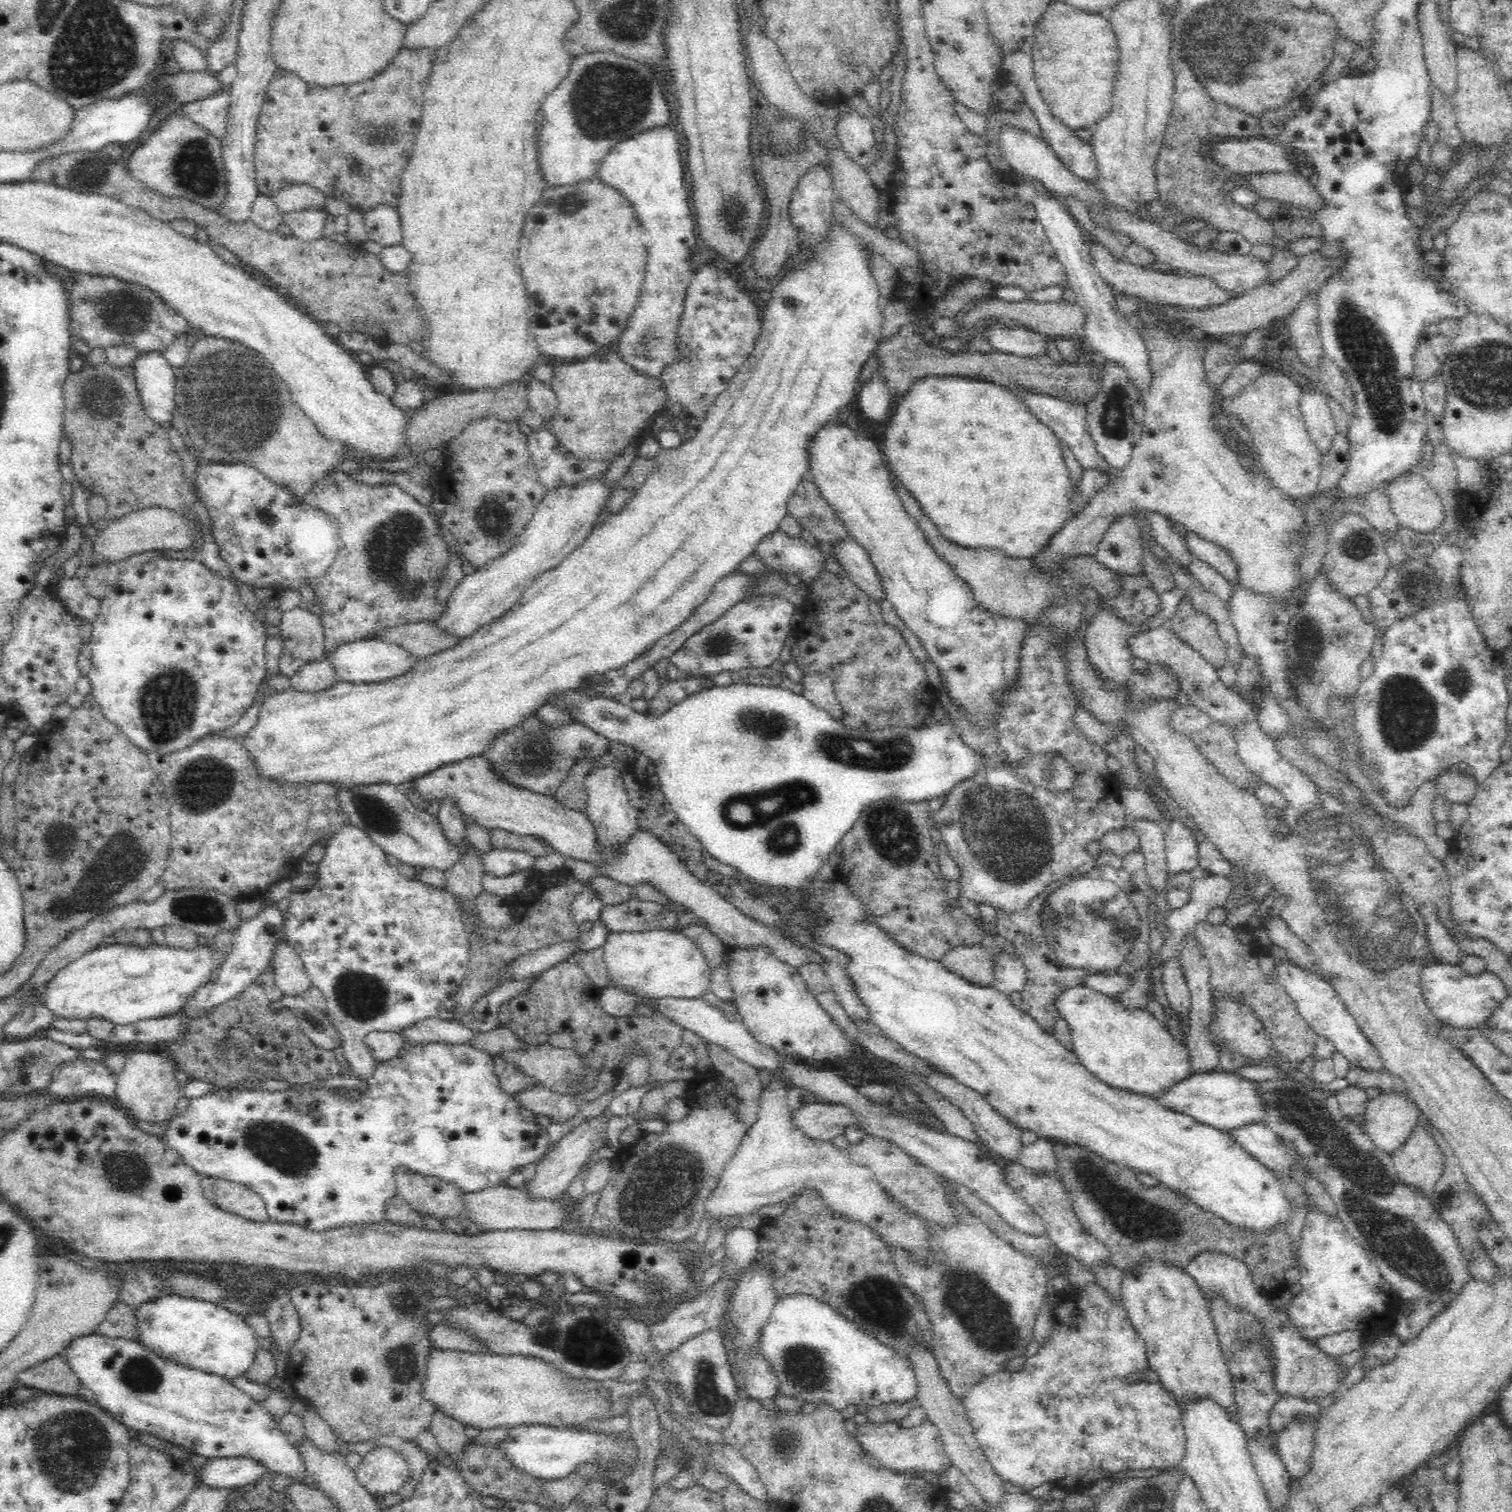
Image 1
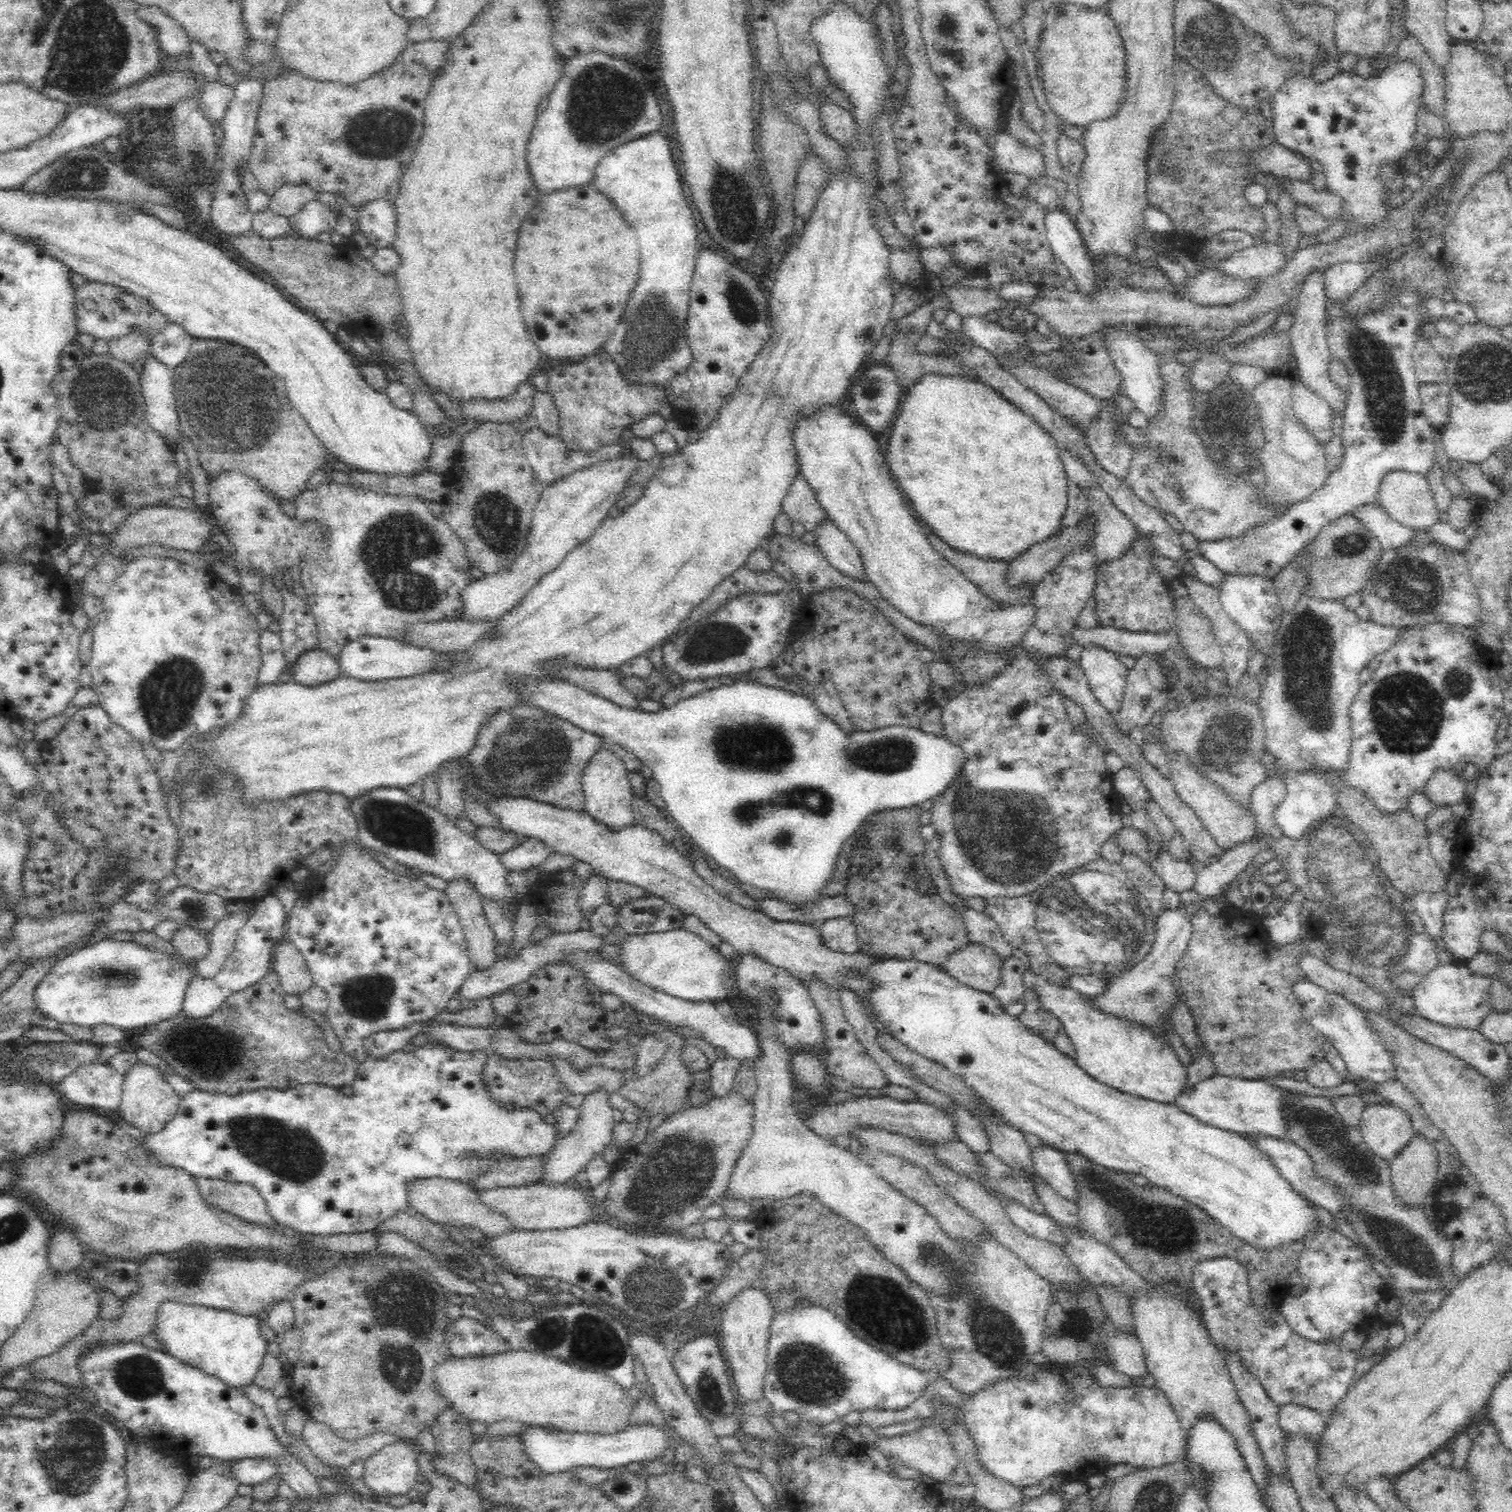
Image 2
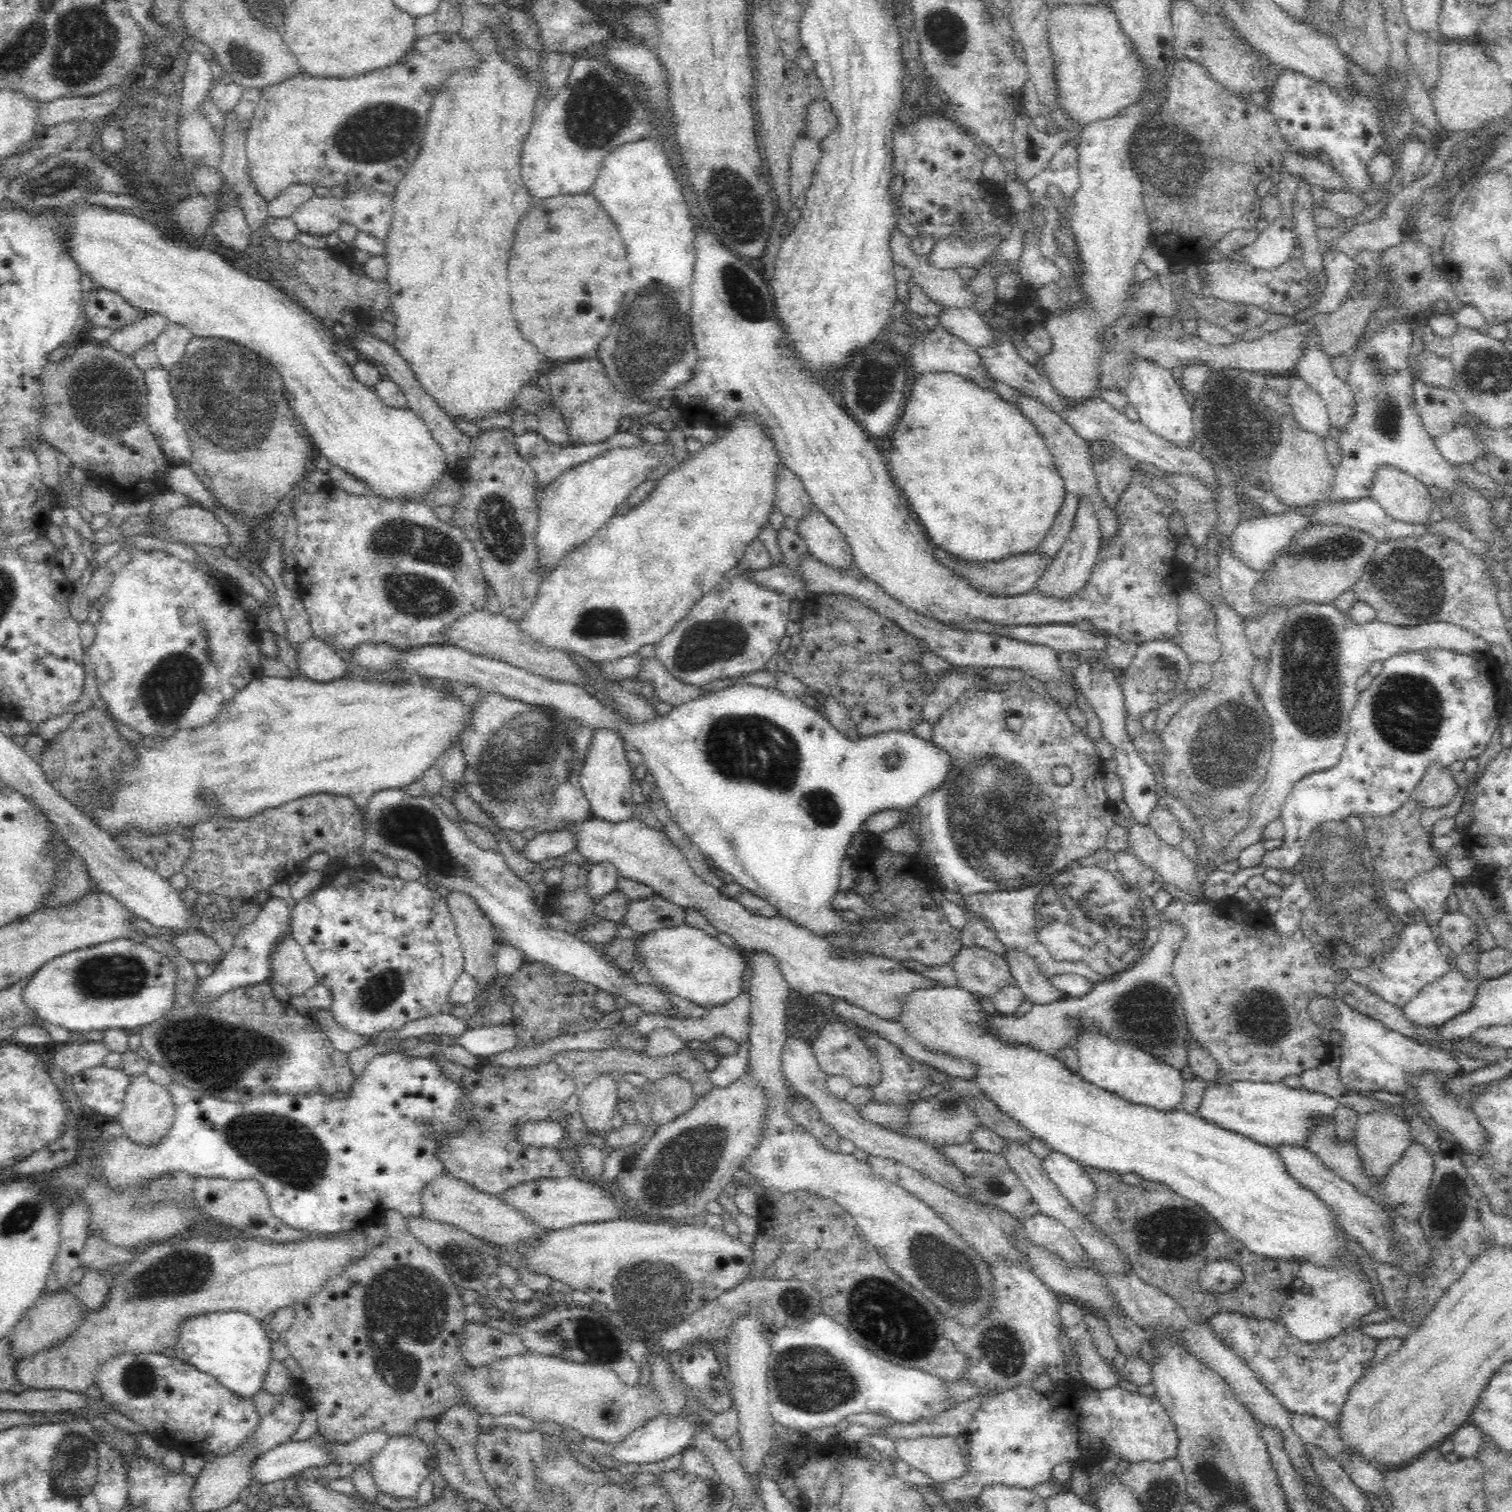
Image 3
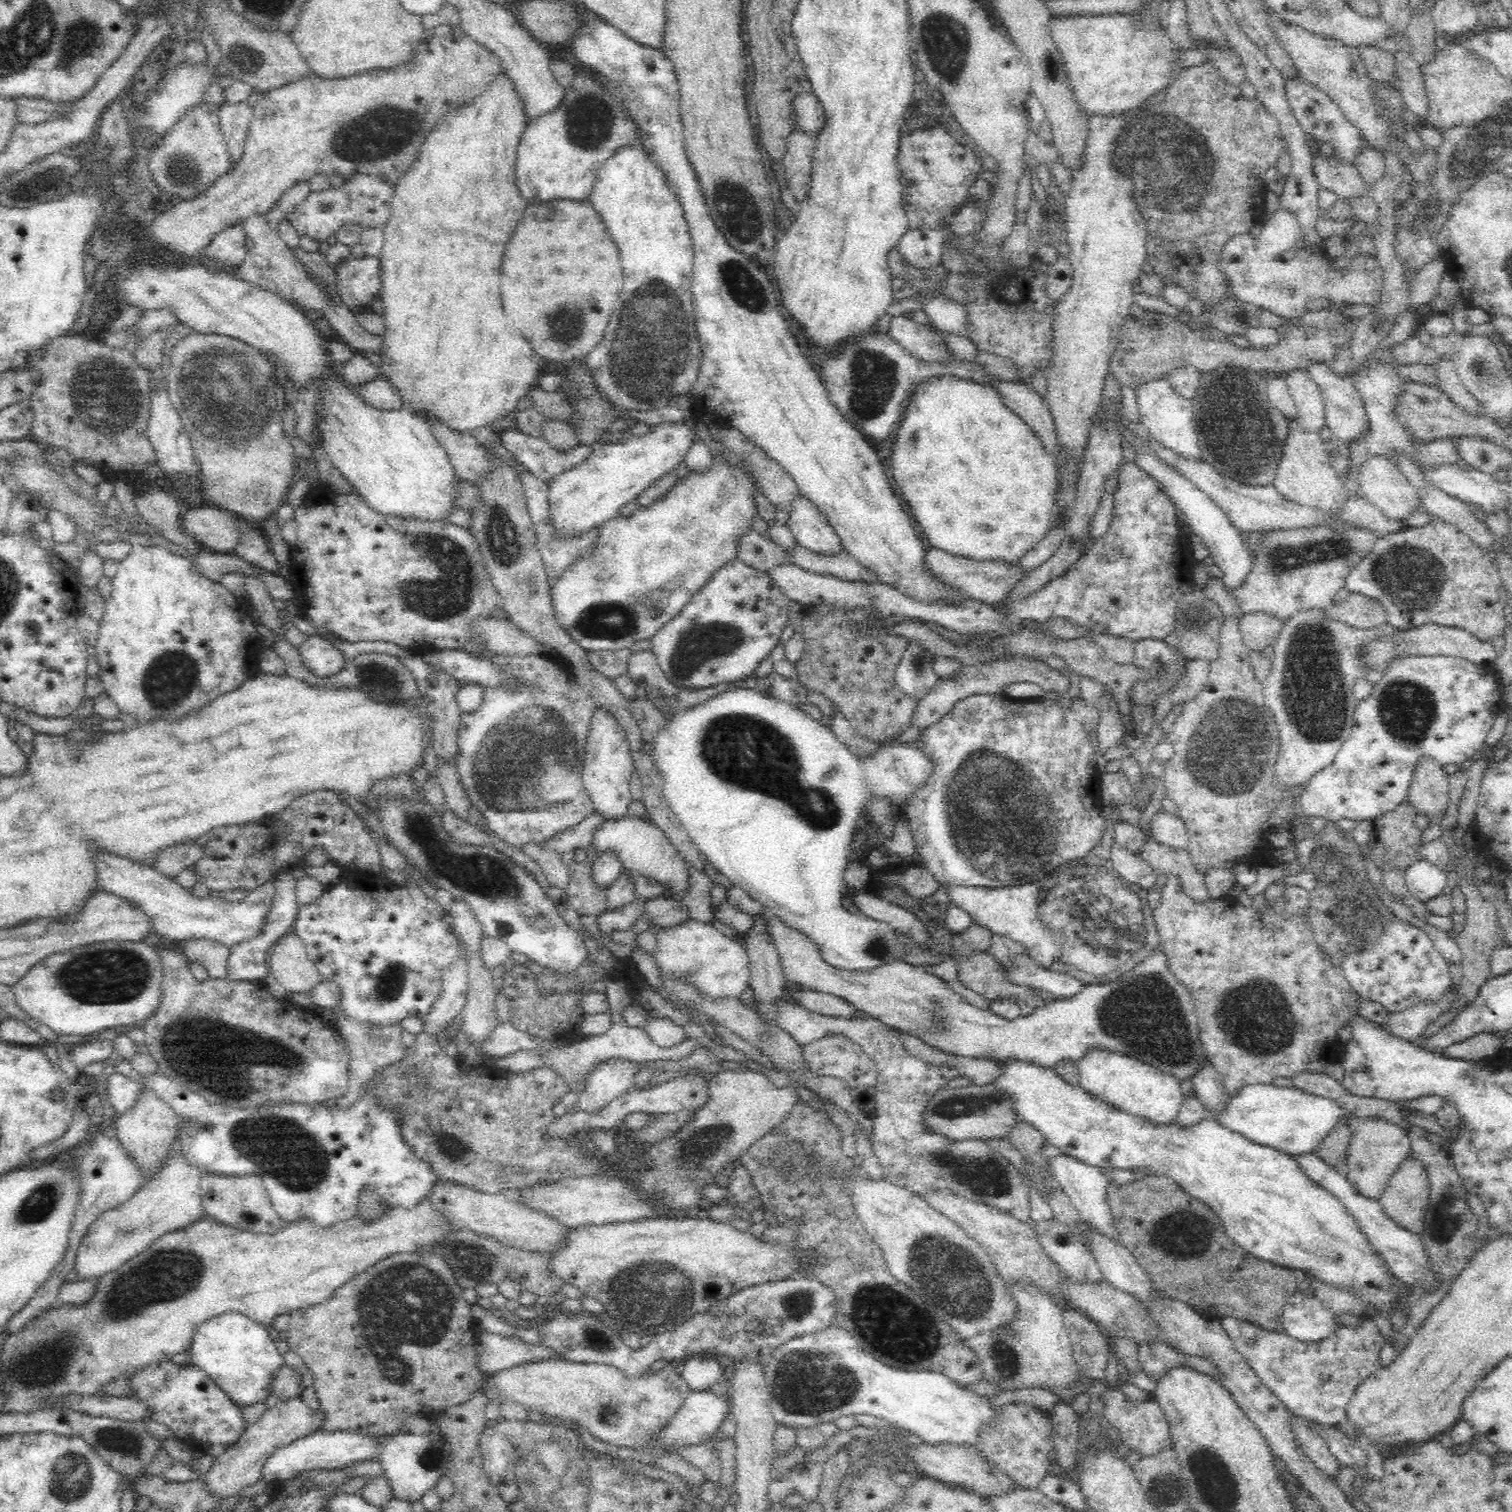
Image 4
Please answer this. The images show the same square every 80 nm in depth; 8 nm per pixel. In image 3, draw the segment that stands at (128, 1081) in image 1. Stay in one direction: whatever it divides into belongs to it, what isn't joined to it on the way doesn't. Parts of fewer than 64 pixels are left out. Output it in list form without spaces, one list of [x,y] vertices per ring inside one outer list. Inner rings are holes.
[[[146,1073],[131,1076],[130,1090],[124,1100],[124,1108],[118,1114],[118,1124],[122,1128],[122,1137],[130,1141],[138,1149],[156,1149],[165,1137],[173,1130],[175,1108],[169,1094],[146,1075]]]

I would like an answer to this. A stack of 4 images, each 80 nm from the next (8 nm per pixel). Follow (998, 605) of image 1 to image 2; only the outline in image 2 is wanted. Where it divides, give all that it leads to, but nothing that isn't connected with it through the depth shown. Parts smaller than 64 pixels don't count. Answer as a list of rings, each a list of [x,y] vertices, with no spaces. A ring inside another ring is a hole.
[[[923,525],[922,529],[924,529],[932,546],[952,566],[955,566],[962,572],[965,577],[976,583],[986,595],[1004,601],[1017,601],[1018,599],[1029,599],[1032,597],[1032,587],[1030,586],[1026,590],[1009,590],[1003,584],[1003,570],[1007,561],[982,560],[974,555],[962,554],[960,551],[955,551],[953,548],[944,544],[938,537],[934,536],[926,525]]]

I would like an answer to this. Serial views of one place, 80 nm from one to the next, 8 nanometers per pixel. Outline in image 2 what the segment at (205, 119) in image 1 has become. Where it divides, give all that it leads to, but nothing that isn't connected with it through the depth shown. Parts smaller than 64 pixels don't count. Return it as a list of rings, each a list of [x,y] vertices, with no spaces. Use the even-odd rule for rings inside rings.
[[[218,80],[208,82],[202,92],[202,100],[200,100],[206,118],[211,122],[222,121],[234,94],[236,94],[236,83],[225,84]]]

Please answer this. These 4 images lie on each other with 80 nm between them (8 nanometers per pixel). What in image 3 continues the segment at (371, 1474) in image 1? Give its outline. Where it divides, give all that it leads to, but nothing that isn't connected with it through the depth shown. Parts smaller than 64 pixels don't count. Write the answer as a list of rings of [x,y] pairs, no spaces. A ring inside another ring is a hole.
[[[414,1434],[389,1436],[384,1446],[370,1458],[372,1464],[370,1474],[376,1479],[382,1491],[397,1499],[416,1498],[422,1482],[428,1480],[428,1476],[434,1470],[439,1470],[438,1462],[442,1454],[443,1450],[440,1448],[438,1439],[434,1440],[434,1443],[428,1443]]]

